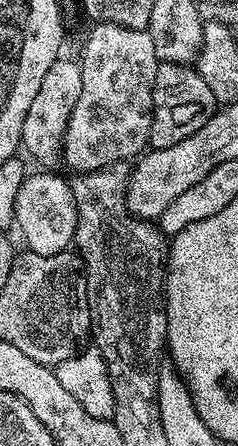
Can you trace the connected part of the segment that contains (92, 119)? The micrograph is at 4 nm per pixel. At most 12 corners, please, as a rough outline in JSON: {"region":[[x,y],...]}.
{"region":[[96,23],[61,160],[134,161],[161,61],[150,32]]}

